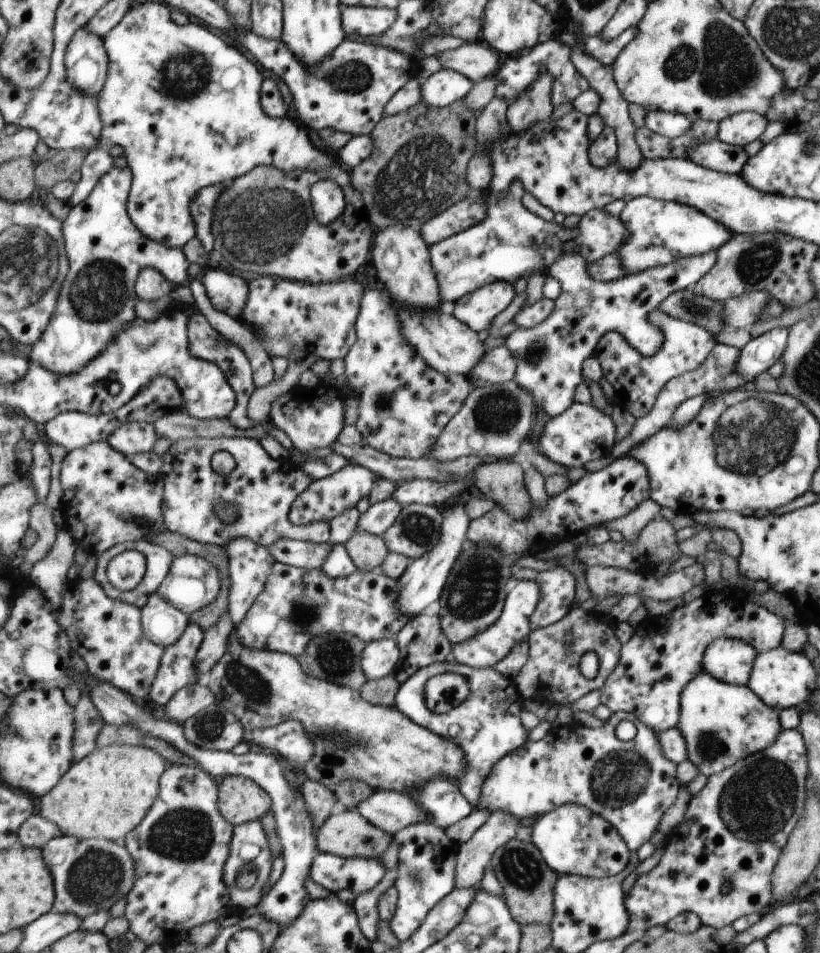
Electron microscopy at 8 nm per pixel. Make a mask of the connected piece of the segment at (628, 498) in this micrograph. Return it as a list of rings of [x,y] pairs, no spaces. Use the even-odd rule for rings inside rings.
[[[629,454],[626,457],[613,459],[605,468],[601,468],[598,472],[591,472],[586,474],[576,482],[555,497],[549,497],[543,506],[531,504],[528,515],[522,519],[521,517],[514,518],[512,515],[504,512],[500,507],[494,507],[488,512],[485,512],[477,519],[471,519],[468,522],[467,541],[477,543],[484,541],[492,543],[496,550],[499,550],[505,557],[523,557],[530,555],[537,556],[540,551],[545,550],[548,546],[555,546],[564,541],[571,541],[583,529],[588,527],[595,527],[621,516],[626,516],[631,513],[637,505],[648,498],[648,472],[643,463],[638,462]]]

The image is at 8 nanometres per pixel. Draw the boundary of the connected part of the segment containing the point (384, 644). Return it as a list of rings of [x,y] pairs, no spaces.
[[[394,638],[380,639],[365,644],[360,668],[367,679],[379,679],[394,674],[401,655]]]

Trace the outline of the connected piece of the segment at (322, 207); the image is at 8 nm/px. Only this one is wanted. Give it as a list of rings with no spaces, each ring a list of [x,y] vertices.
[[[329,178],[313,186],[312,202],[317,219],[323,225],[329,225],[335,218],[339,218],[348,206],[341,186]]]

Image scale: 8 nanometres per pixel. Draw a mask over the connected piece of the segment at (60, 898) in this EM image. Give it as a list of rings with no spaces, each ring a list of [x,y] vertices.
[[[62,835],[50,840],[43,852],[45,863],[56,882],[54,912],[75,914],[85,921],[97,911],[111,911],[113,904],[128,899],[135,887],[137,864],[125,843],[103,838],[79,839],[72,835]]]

